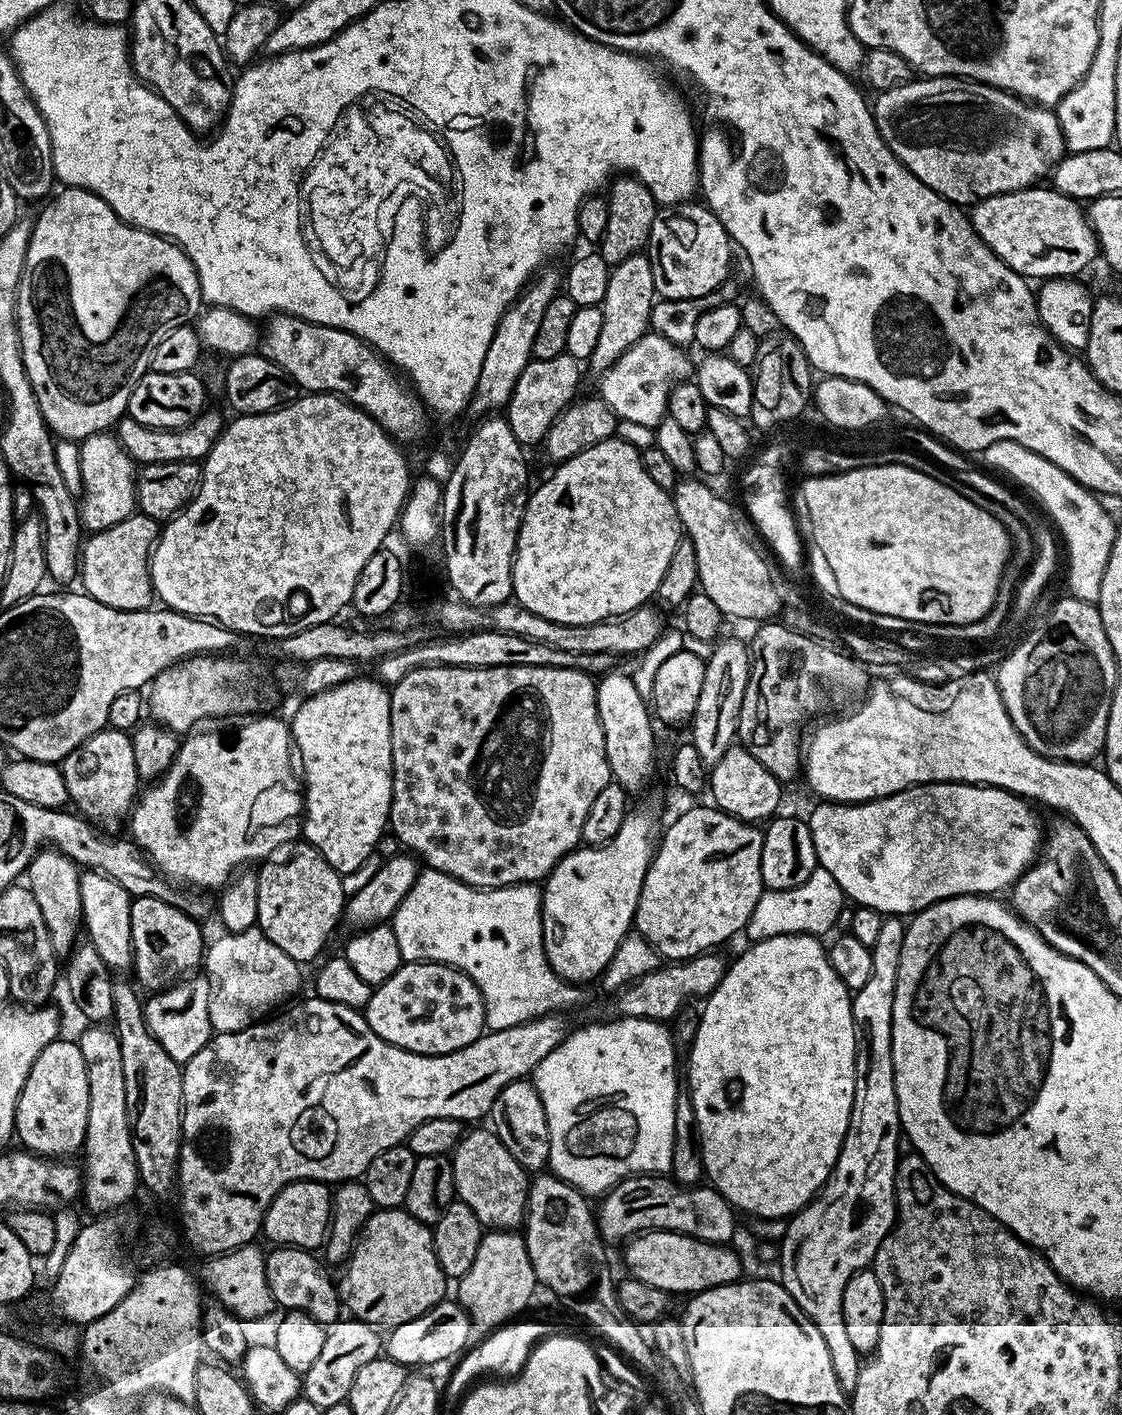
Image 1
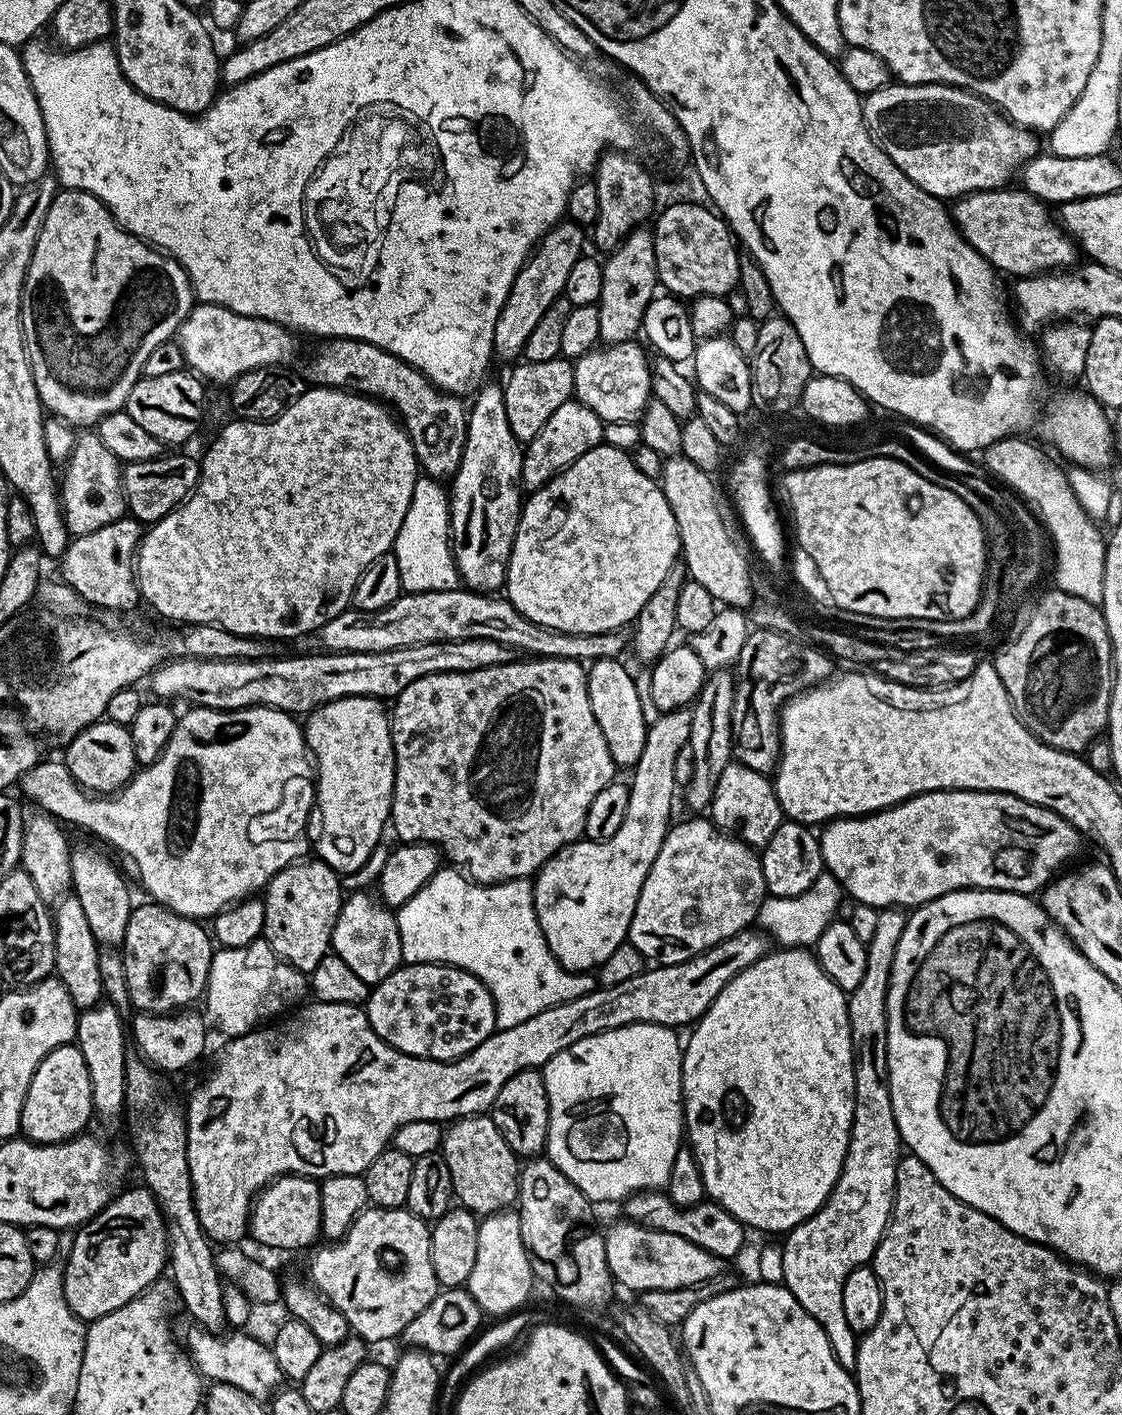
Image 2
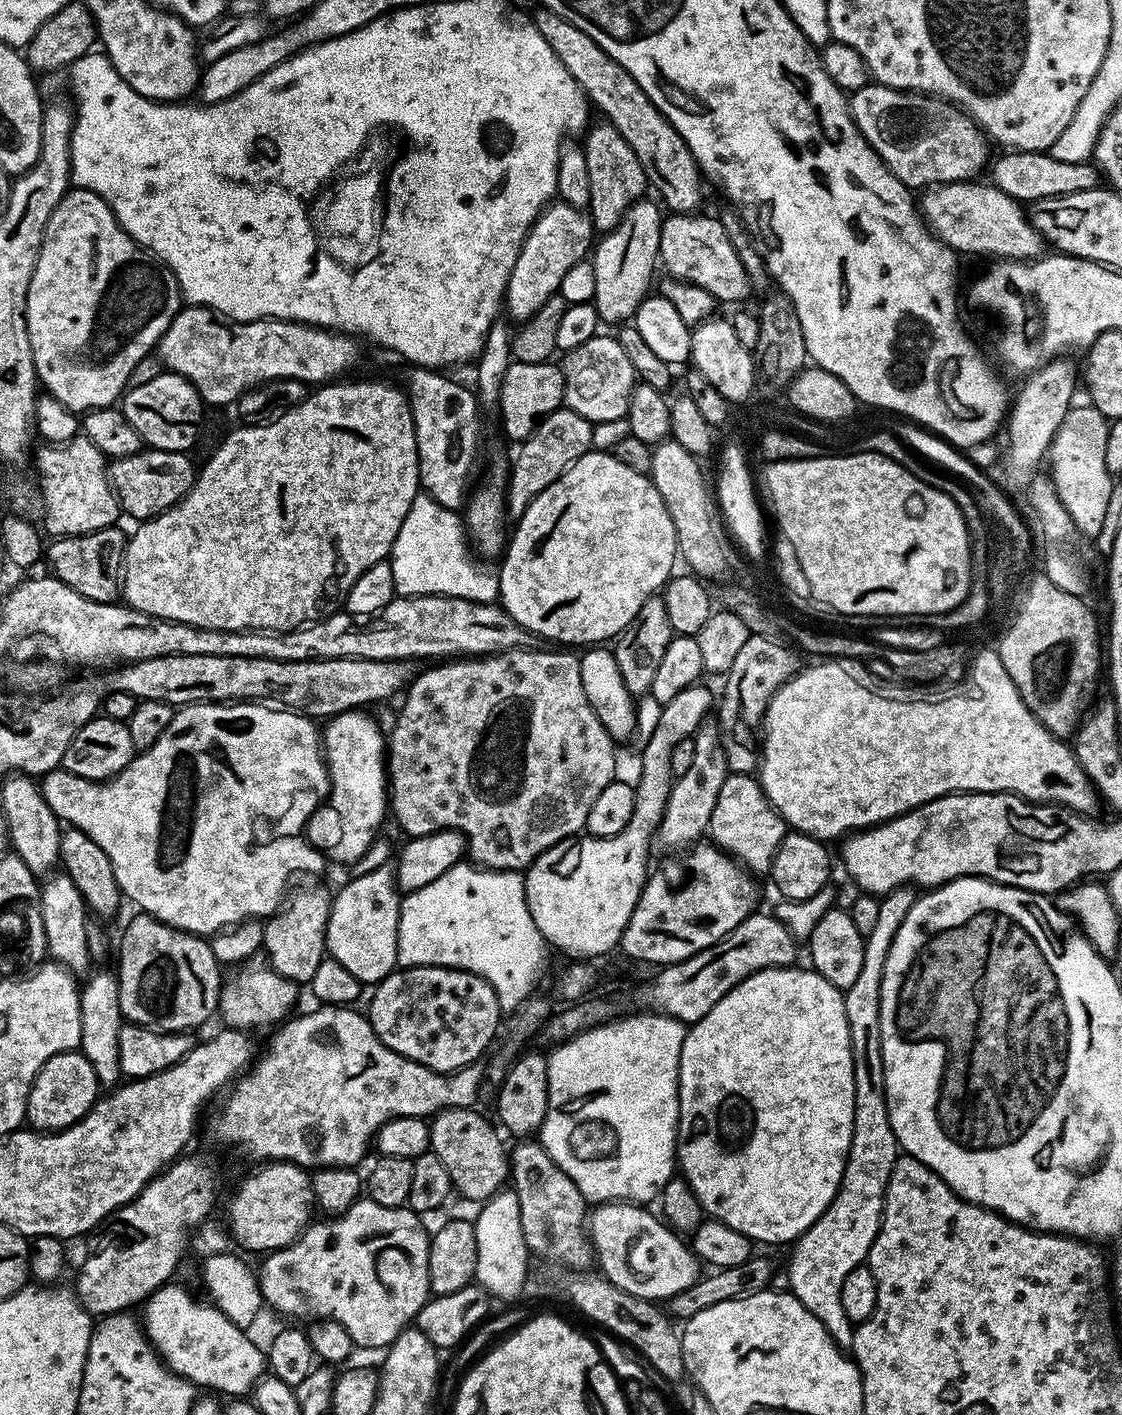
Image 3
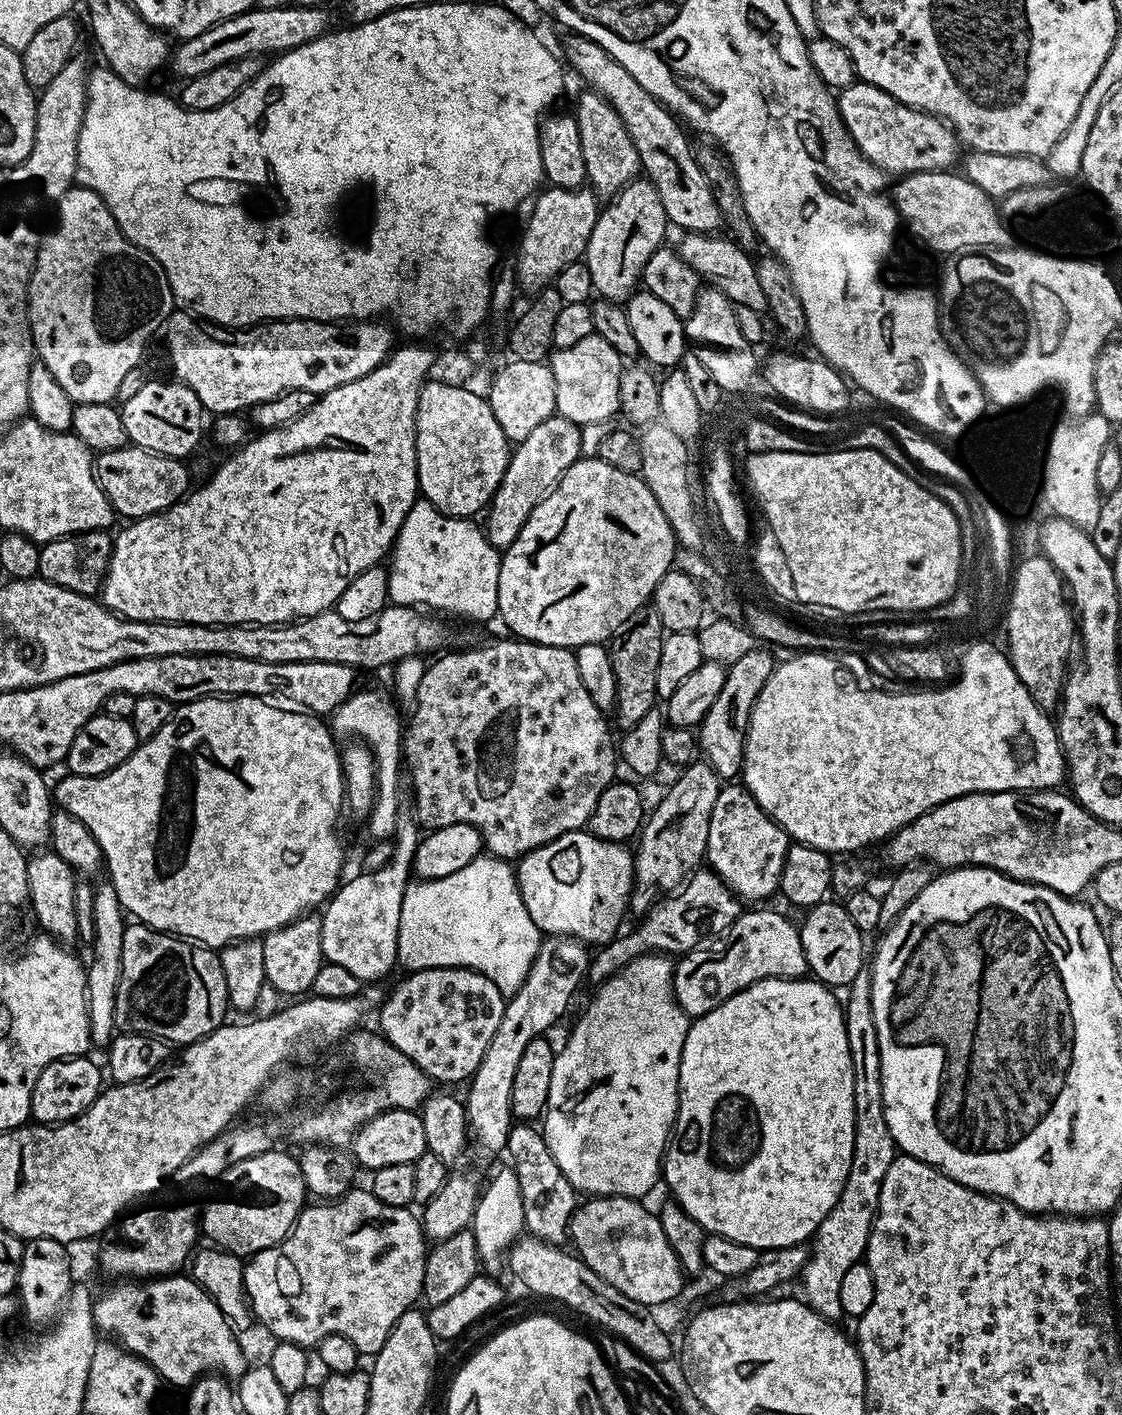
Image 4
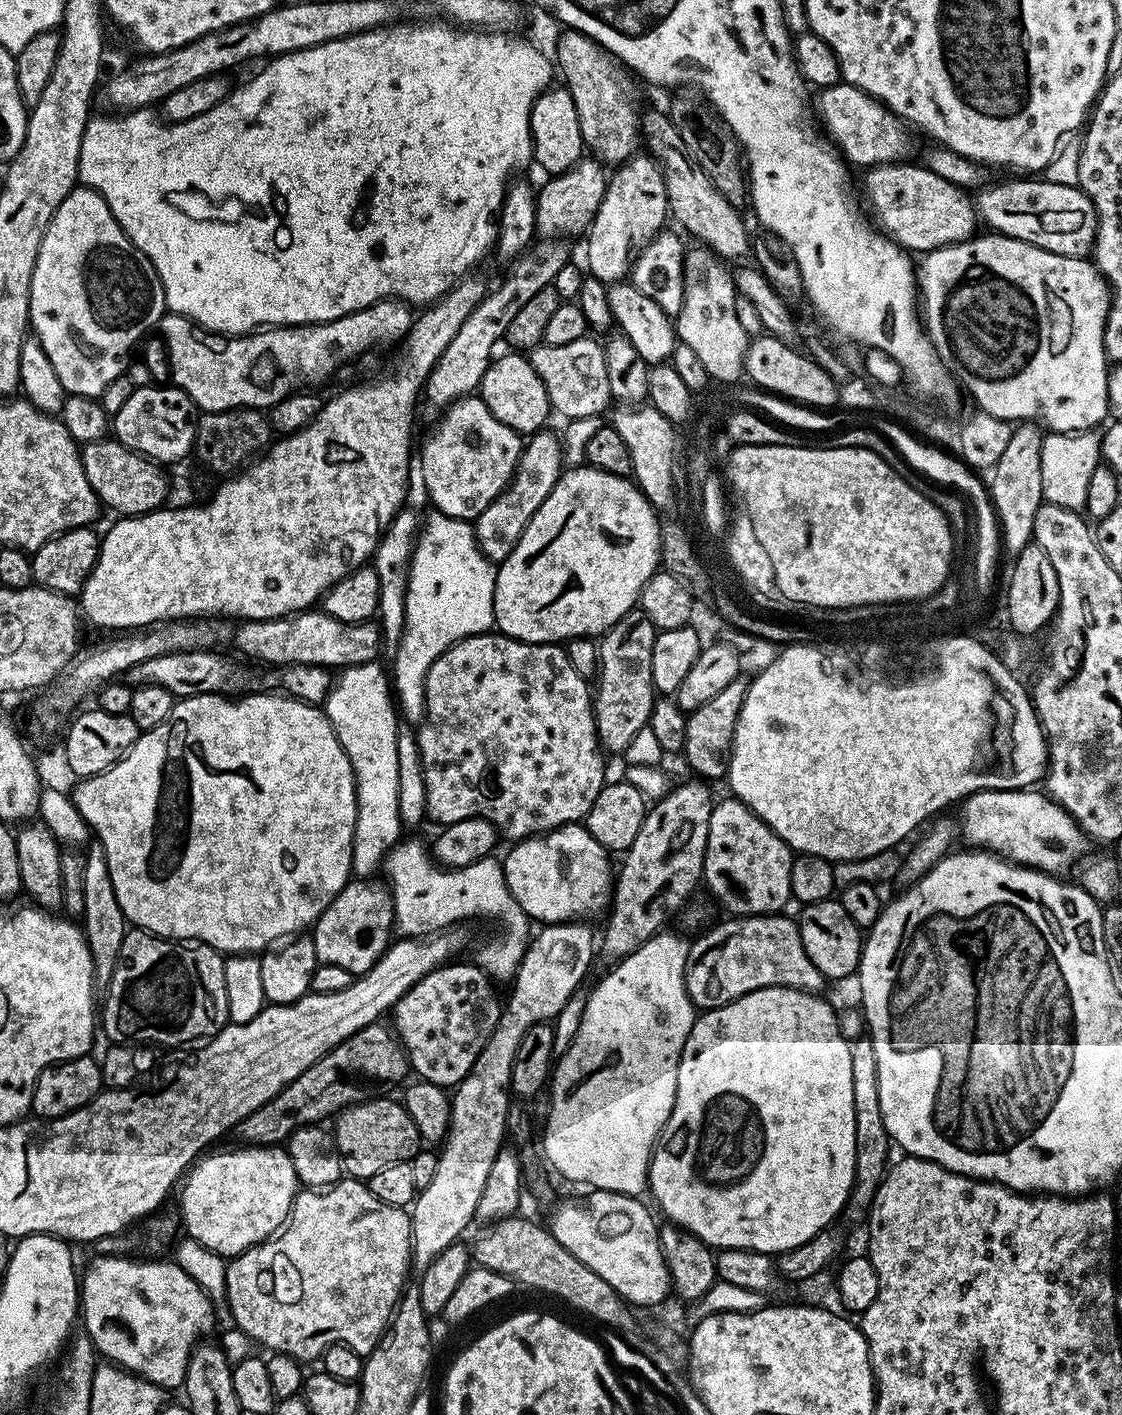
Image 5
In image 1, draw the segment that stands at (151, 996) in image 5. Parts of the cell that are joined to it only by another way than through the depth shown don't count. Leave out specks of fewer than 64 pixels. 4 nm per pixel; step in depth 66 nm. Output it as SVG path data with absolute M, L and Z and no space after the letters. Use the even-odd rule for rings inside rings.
M153 896L135 897L130 906L130 938L132 963L134 973L140 979L139 987L149 988L147 991L155 994L199 969L206 949L206 939L200 933L200 928L197 921L168 900Z

